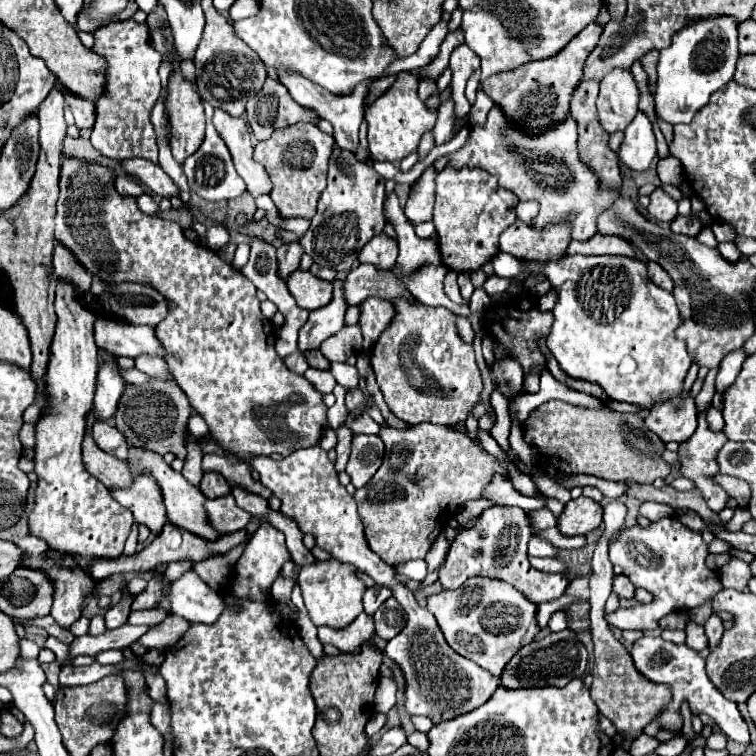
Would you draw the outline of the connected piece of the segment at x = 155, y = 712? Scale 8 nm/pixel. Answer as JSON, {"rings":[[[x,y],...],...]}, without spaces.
{"rings":[[[156,703],[152,707],[152,723],[160,733],[166,733],[170,727],[170,707],[166,703]]]}

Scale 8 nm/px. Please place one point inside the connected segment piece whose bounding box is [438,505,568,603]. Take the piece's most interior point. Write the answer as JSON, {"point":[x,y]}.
{"point":[495,547]}

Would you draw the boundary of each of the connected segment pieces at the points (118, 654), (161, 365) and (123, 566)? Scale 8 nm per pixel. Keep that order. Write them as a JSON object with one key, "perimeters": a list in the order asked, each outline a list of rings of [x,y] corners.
{"perimeters":[[[[110,649],[110,651],[100,653],[100,655],[96,657],[96,661],[98,661],[100,665],[120,665],[120,663],[124,661],[124,655],[122,655],[122,651],[118,651],[118,649]]],[[[142,355],[136,359],[136,369],[140,369],[142,373],[150,375],[150,377],[156,377],[156,379],[162,379],[162,381],[174,381],[166,361],[158,359],[158,357],[152,357],[152,355]]],[[[166,523],[162,527],[162,531],[156,535],[156,539],[150,545],[146,545],[142,551],[138,551],[134,555],[120,555],[118,559],[94,559],[88,565],[86,575],[90,575],[94,581],[102,581],[102,579],[106,579],[108,575],[114,575],[114,573],[150,571],[150,569],[158,569],[160,565],[168,565],[168,563],[174,563],[174,561],[192,561],[192,563],[198,563],[198,561],[204,561],[208,557],[214,557],[214,555],[224,555],[230,549],[234,549],[238,545],[244,545],[248,541],[250,541],[250,533],[246,529],[220,535],[216,541],[208,541],[204,537],[198,537],[198,535],[186,531],[186,529],[174,527],[172,523]]]]}

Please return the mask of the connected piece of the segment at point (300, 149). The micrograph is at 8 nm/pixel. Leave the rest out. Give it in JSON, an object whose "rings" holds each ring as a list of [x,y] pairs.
{"rings":[[[312,123],[306,125],[288,125],[266,141],[260,141],[254,147],[254,161],[260,163],[272,181],[270,197],[278,211],[284,217],[314,217],[318,197],[326,187],[326,159],[324,159],[324,133]]]}

